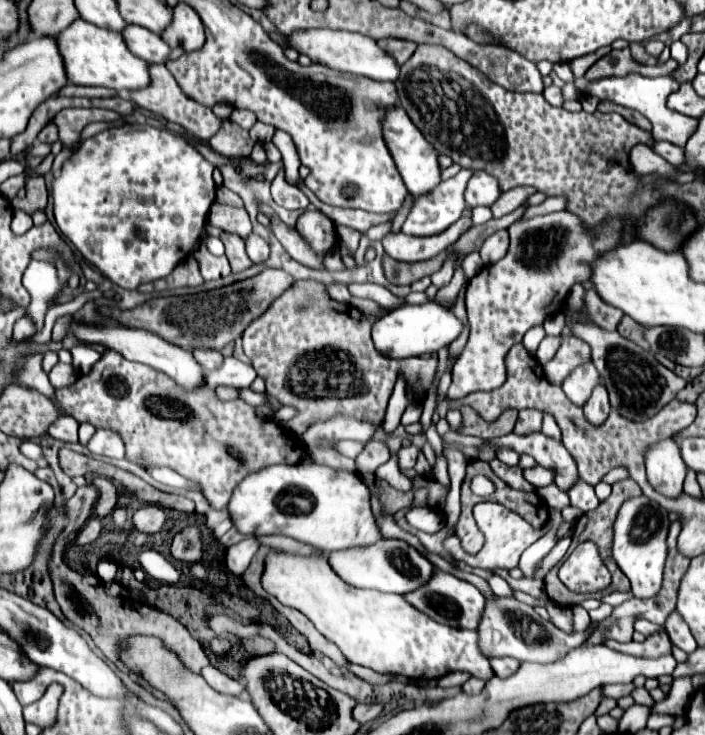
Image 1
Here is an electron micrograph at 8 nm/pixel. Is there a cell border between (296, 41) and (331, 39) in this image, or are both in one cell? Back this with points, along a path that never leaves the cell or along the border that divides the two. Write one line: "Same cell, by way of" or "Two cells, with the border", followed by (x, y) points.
Same cell, by way of (314, 39)

